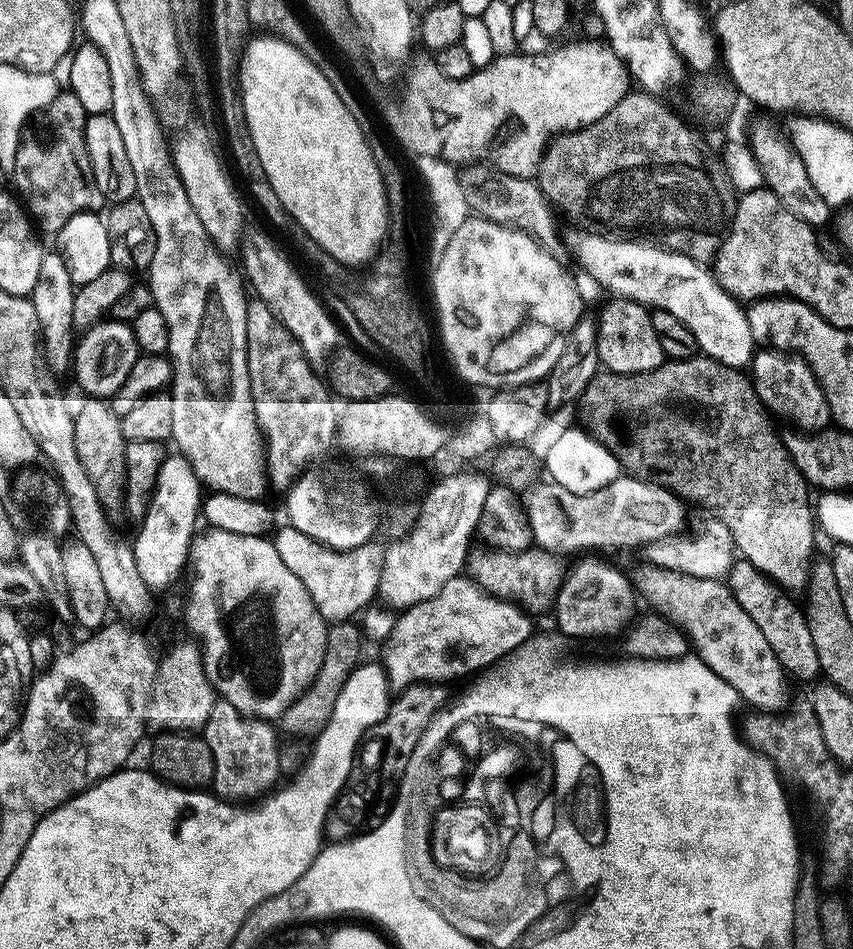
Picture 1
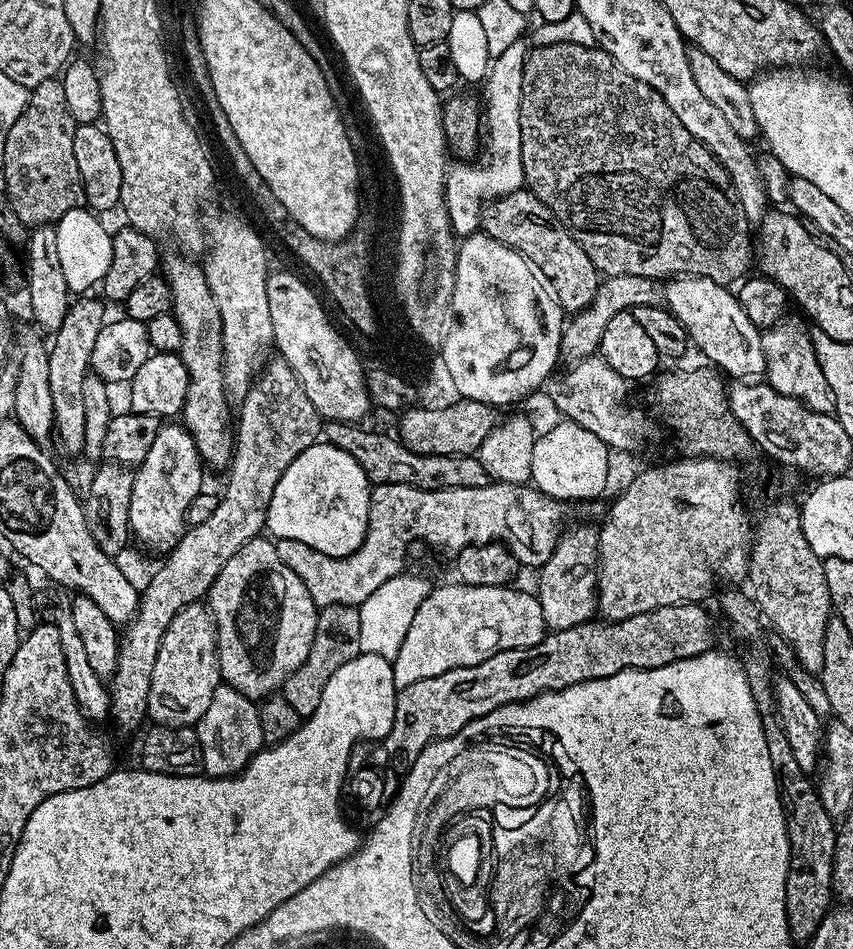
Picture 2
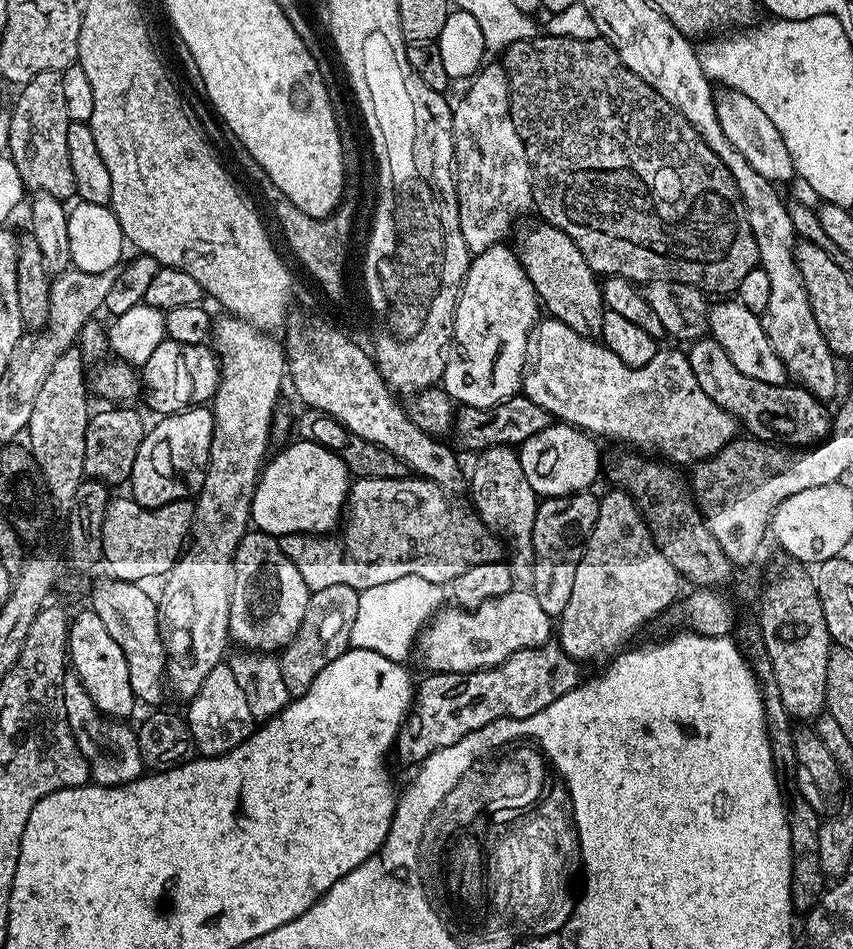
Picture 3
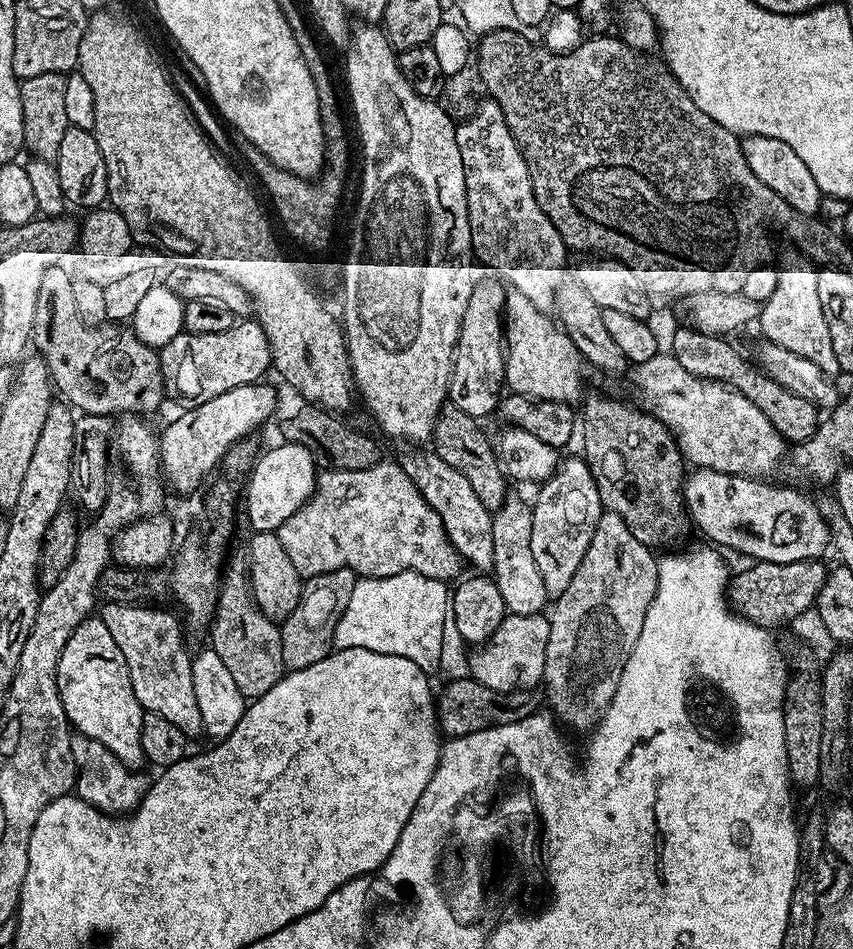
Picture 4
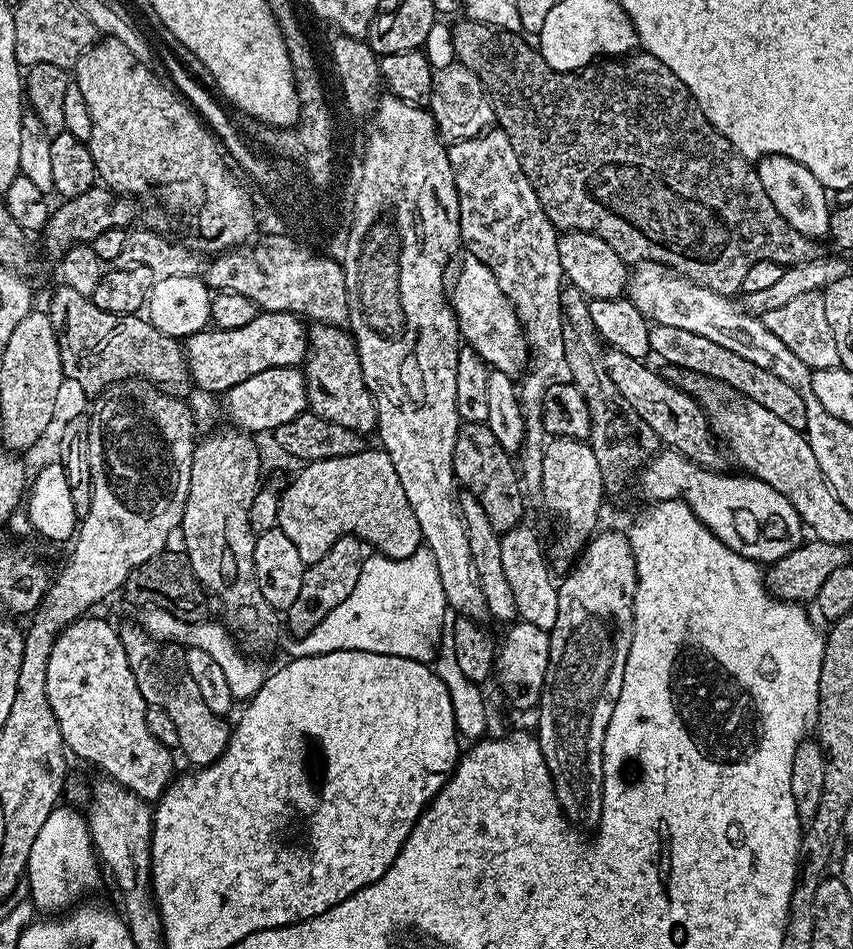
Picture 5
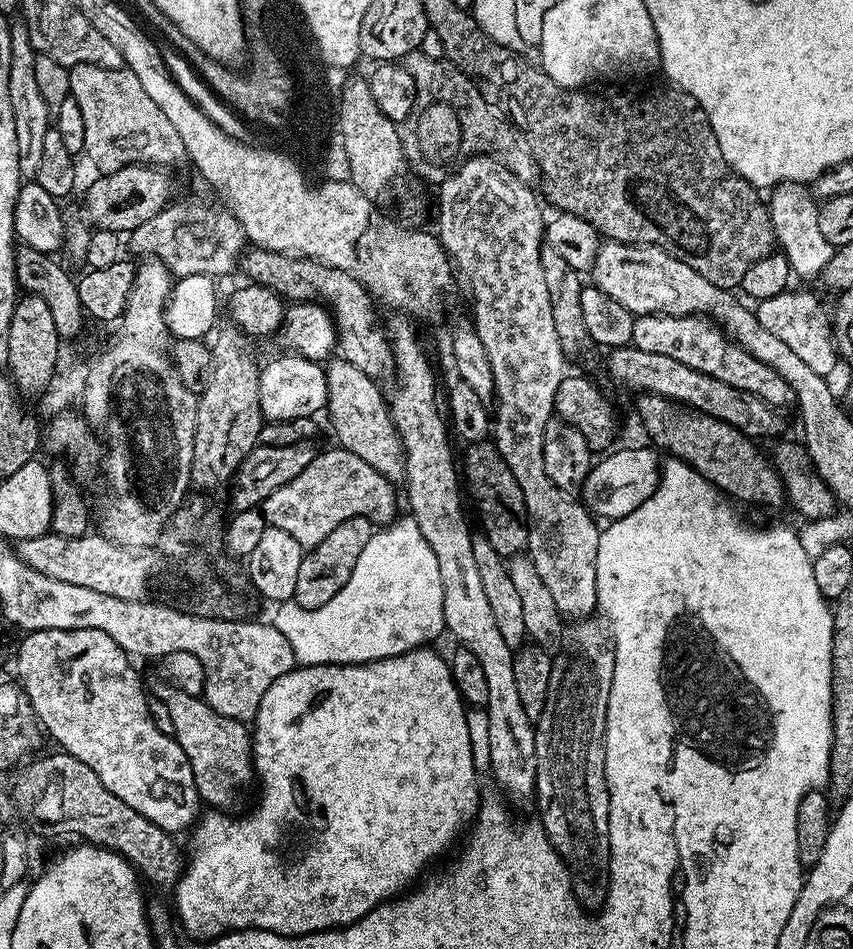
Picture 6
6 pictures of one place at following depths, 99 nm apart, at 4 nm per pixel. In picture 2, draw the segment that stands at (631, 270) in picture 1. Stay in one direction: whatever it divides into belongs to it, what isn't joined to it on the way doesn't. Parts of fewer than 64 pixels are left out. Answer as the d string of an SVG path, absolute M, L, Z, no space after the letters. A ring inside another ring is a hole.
M679 275L663 285L664 298L682 326L688 331L689 341L704 351L705 361L711 362L721 373L732 378L760 378L764 376L766 358L762 354L761 329L746 318L739 299L727 287L701 276Z

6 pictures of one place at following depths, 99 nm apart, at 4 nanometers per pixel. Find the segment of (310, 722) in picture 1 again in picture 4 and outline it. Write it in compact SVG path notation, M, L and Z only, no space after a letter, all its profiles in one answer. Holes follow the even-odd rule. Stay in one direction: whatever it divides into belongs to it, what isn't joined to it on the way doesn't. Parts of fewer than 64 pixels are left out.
M343 568L342 570L330 570L326 574L310 576L303 581L298 606L294 606L292 613L285 616L279 625L282 636L282 662L288 672L297 672L306 666L314 666L314 662L322 662L322 658L326 658L328 653L333 651L332 639L338 622L350 602L350 594L354 594L357 579L356 573L351 572L349 568Z

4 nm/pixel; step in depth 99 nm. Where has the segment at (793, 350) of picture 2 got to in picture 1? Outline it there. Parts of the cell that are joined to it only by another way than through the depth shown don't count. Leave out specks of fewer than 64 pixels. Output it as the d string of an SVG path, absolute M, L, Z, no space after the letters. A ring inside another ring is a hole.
M771 346L757 351L750 365L750 379L756 387L756 393L765 409L781 412L793 420L800 430L823 430L829 427L832 411L826 402L826 393L820 389L820 383L812 368L801 356L789 354Z

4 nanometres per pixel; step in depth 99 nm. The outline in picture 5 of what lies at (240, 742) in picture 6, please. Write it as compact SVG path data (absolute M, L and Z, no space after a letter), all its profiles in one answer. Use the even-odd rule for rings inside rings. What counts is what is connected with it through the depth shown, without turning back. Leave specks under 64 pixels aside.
M132 624L126 625L125 628L121 627L119 634L122 646L126 650L126 662L130 662L134 682L138 682L138 690L142 694L145 704L149 708L163 710L174 722L174 726L178 730L179 751L184 751L185 758L192 763L192 766L207 766L215 762L228 745L230 724L227 724L229 721L225 717L214 714L214 710L210 710L210 706L206 706L206 702L202 702L202 694L186 666L185 649L179 644L169 644L166 640L149 636L143 627L137 625L136 628Z

